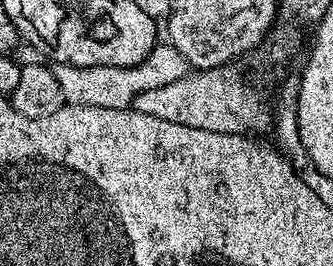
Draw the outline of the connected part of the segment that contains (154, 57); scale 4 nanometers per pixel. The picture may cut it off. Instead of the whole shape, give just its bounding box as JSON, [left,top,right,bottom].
[54,42,188,108]

